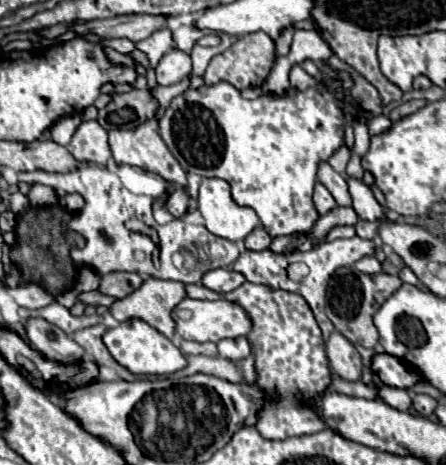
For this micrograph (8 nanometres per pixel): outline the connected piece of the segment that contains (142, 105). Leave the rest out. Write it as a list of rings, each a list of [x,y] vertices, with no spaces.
[[[132,88],[132,90],[122,92],[122,94],[112,94],[110,104],[100,112],[100,122],[102,122],[102,126],[112,128],[108,116],[110,116],[112,112],[122,110],[122,108],[132,108],[132,110],[136,112],[138,118],[132,120],[132,122],[134,122],[132,126],[138,126],[138,124],[154,118],[154,114],[158,112],[160,104],[158,104],[158,100],[156,100],[156,96],[154,96],[154,90],[150,90],[150,88],[142,88],[142,90]]]

